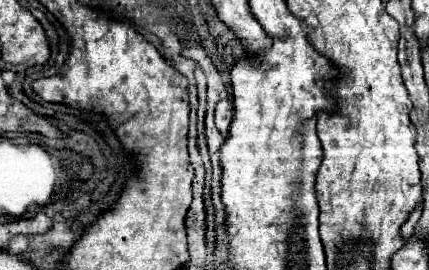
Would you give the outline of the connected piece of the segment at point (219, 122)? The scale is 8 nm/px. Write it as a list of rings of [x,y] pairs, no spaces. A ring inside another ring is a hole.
[[[220,100],[216,104],[216,128],[222,132],[222,136],[228,136],[228,130],[230,130],[230,124],[232,124],[232,116],[234,116],[232,102],[230,100]]]

